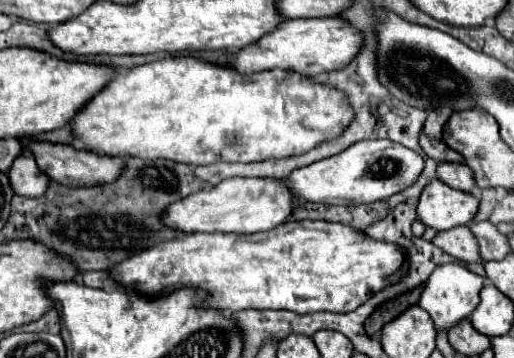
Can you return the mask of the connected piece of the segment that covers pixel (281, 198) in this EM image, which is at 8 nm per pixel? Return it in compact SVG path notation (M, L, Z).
M232 177L212 189L192 193L172 203L164 215L164 223L188 233L258 233L286 223L298 205L300 203L288 195L288 187L284 187L282 179Z

